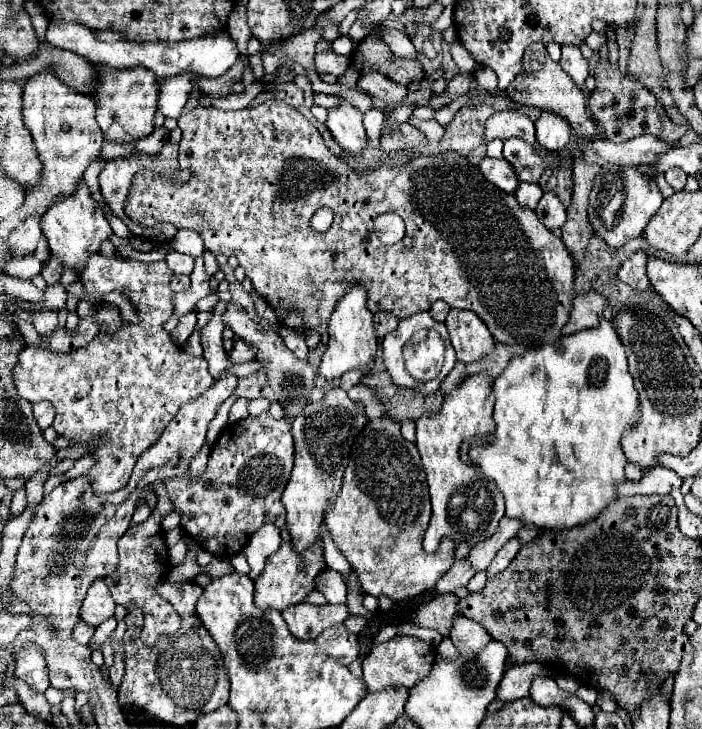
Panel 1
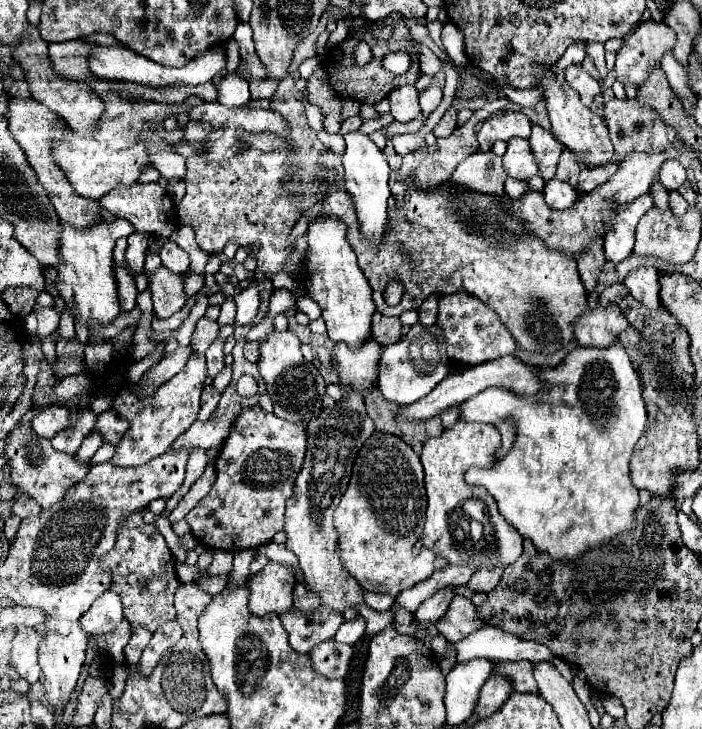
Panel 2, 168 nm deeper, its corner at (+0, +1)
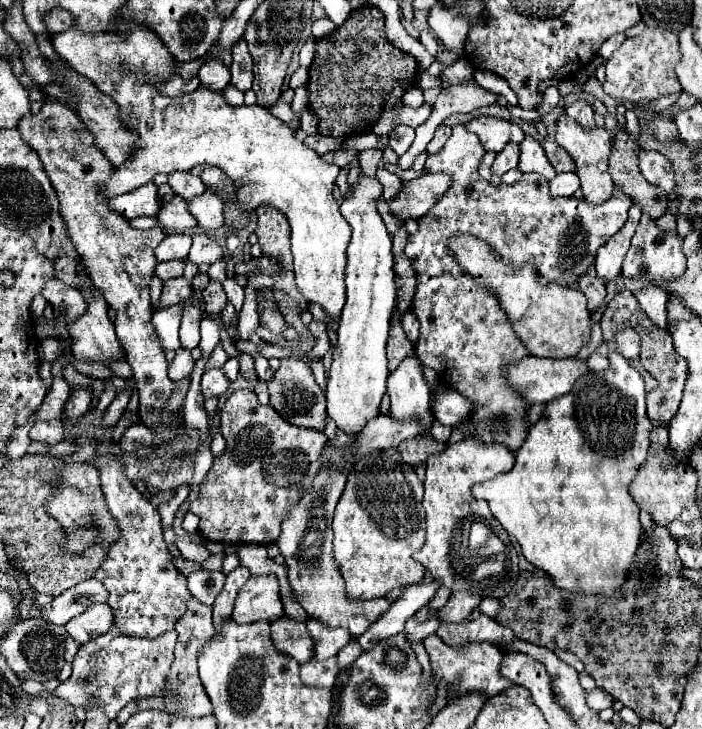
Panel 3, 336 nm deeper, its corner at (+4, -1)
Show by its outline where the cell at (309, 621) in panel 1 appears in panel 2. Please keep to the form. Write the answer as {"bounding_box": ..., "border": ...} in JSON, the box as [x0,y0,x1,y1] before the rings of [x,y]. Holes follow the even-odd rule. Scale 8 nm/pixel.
{"bounding_box":[280,607,344,653],"border":[[[318,607],[312,613],[302,613],[298,609],[286,611],[280,615],[280,621],[288,633],[290,647],[298,653],[310,653],[314,645],[334,637],[344,617]]]}

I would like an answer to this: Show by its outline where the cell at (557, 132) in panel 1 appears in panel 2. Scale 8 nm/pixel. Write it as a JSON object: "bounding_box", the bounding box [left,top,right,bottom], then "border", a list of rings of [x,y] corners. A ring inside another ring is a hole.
{"bounding_box":[528,125,562,181],"border":[[[532,125],[532,135],[530,135],[528,143],[530,143],[530,151],[536,157],[542,179],[544,181],[554,179],[558,157],[562,153],[562,145],[558,143],[558,139],[550,131],[542,129],[540,125]]]}

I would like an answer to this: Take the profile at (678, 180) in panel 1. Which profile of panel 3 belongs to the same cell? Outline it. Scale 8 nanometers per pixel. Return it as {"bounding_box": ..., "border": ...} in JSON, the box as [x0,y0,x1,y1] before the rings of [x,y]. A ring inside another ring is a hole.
{"bounding_box":[638,151,674,193],"border":[[[642,151],[638,159],[640,159],[640,171],[648,183],[664,189],[666,193],[674,191],[674,169],[662,153]]]}

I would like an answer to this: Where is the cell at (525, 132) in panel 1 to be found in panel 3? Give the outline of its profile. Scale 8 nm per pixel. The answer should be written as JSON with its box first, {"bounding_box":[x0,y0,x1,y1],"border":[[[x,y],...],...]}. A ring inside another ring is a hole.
{"bounding_box":[466,117,524,151],"border":[[[476,117],[466,123],[468,131],[476,133],[486,151],[500,151],[506,143],[522,143],[524,131],[506,119],[498,117]]]}

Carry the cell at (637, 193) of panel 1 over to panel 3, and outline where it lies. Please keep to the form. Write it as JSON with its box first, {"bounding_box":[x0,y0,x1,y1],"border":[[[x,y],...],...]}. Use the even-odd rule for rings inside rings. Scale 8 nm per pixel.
{"bounding_box":[596,205,642,281],"border":[[[632,205],[630,213],[628,213],[628,221],[620,229],[620,233],[614,235],[610,241],[606,241],[606,245],[602,245],[598,249],[598,253],[596,253],[596,273],[604,281],[610,281],[620,273],[624,255],[630,247],[630,239],[632,239],[634,229],[640,221],[640,215],[642,215],[642,205]]]}

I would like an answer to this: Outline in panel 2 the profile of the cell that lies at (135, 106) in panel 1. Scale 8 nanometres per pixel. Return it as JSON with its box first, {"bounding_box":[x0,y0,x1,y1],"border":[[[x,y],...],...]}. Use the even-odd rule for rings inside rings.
{"bounding_box":[148,139,186,179],"border":[[[158,139],[148,141],[150,159],[154,159],[154,167],[166,179],[184,179],[186,175],[186,159],[166,147],[166,143],[158,143]]]}

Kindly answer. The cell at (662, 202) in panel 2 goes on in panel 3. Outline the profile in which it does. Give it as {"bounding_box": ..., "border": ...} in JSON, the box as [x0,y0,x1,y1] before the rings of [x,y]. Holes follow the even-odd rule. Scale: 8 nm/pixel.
{"bounding_box":[610,131,668,219],"border":[[[618,131],[610,147],[610,175],[620,191],[624,191],[632,201],[642,203],[644,213],[652,219],[660,219],[668,207],[668,195],[650,185],[638,169],[638,153],[642,151],[636,137],[628,131]]]}

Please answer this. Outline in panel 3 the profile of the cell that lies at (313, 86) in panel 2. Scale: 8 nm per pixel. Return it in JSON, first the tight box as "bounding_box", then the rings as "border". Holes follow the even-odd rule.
{"bounding_box":[300,109,318,135],"border":[[[310,109],[304,111],[300,123],[302,123],[302,131],[306,131],[306,133],[310,133],[310,135],[318,133],[318,117],[316,117],[314,111],[310,111]]]}

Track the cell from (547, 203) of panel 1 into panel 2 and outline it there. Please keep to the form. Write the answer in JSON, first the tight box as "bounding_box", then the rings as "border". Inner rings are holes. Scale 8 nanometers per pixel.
{"bounding_box":[544,179,578,209],"border":[[[552,179],[544,187],[544,197],[546,197],[546,203],[550,207],[566,209],[578,199],[578,191],[574,187],[570,187],[570,183],[566,183],[562,179]]]}

